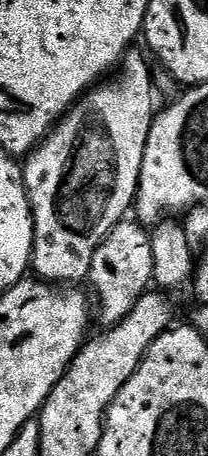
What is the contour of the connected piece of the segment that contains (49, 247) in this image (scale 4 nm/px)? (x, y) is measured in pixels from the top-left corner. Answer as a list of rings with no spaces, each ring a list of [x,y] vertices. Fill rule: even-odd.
[[[128,50],[110,78],[96,83],[71,104],[47,138],[26,156],[22,164],[35,226],[30,270],[44,281],[63,285],[75,281],[71,279],[86,280],[91,274],[93,253],[97,253],[101,241],[132,210],[135,194],[139,191],[145,141],[149,137],[151,121],[157,114],[148,56],[142,50],[135,50]]]

